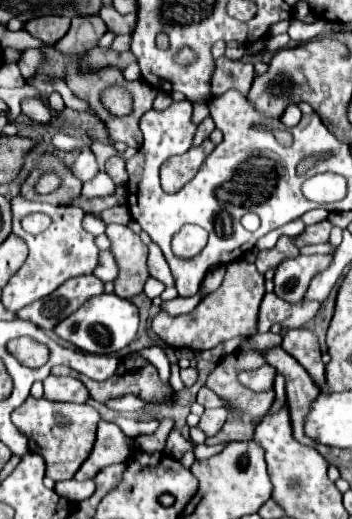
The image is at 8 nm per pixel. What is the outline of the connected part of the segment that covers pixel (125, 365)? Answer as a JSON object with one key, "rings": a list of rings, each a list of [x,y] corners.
{"rings":[[[130,357],[122,358],[119,361],[116,375],[114,375],[112,379],[102,381],[102,383],[92,381],[92,379],[88,379],[86,375],[78,373],[78,371],[74,371],[74,369],[70,369],[70,367],[56,367],[56,369],[52,369],[52,373],[54,373],[54,375],[72,375],[72,377],[80,379],[80,381],[86,385],[86,389],[90,391],[90,397],[96,399],[96,401],[108,401],[108,399],[112,399],[112,397],[120,397],[120,395],[126,395],[126,393],[138,395],[144,403],[172,405],[172,401],[174,401],[174,389],[172,389],[168,383],[162,383],[162,381],[160,381],[158,369],[156,369],[148,359],[144,359],[144,357],[136,357],[136,359],[130,359]]]}

